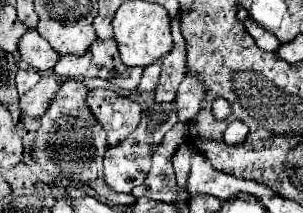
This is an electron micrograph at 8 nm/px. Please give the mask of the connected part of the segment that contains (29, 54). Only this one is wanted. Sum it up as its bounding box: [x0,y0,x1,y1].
[19,30,59,72]

